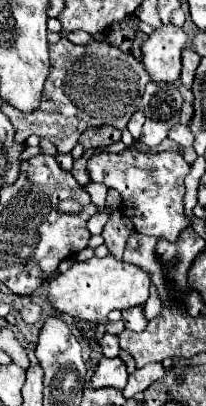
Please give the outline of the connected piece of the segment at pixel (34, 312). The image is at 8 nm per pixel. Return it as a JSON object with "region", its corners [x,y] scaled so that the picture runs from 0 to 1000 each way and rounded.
{"region":[[[141,746],[141,751],[121,751],[121,756],[102,761],[102,786],[112,786],[121,796],[180,796],[189,781],[199,781],[199,756],[170,751],[170,746]]]}

